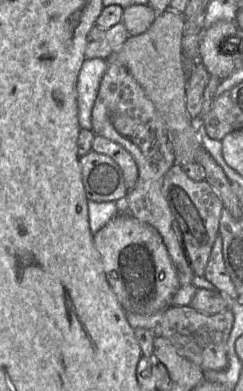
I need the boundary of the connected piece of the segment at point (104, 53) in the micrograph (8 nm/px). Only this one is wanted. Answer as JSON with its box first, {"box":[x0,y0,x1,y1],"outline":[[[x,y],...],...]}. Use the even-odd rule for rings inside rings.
{"box":[85,23,129,59],"outline":[[[123,23],[108,29],[94,26],[87,36],[85,59],[108,59],[118,52],[128,39],[129,34]]]}

